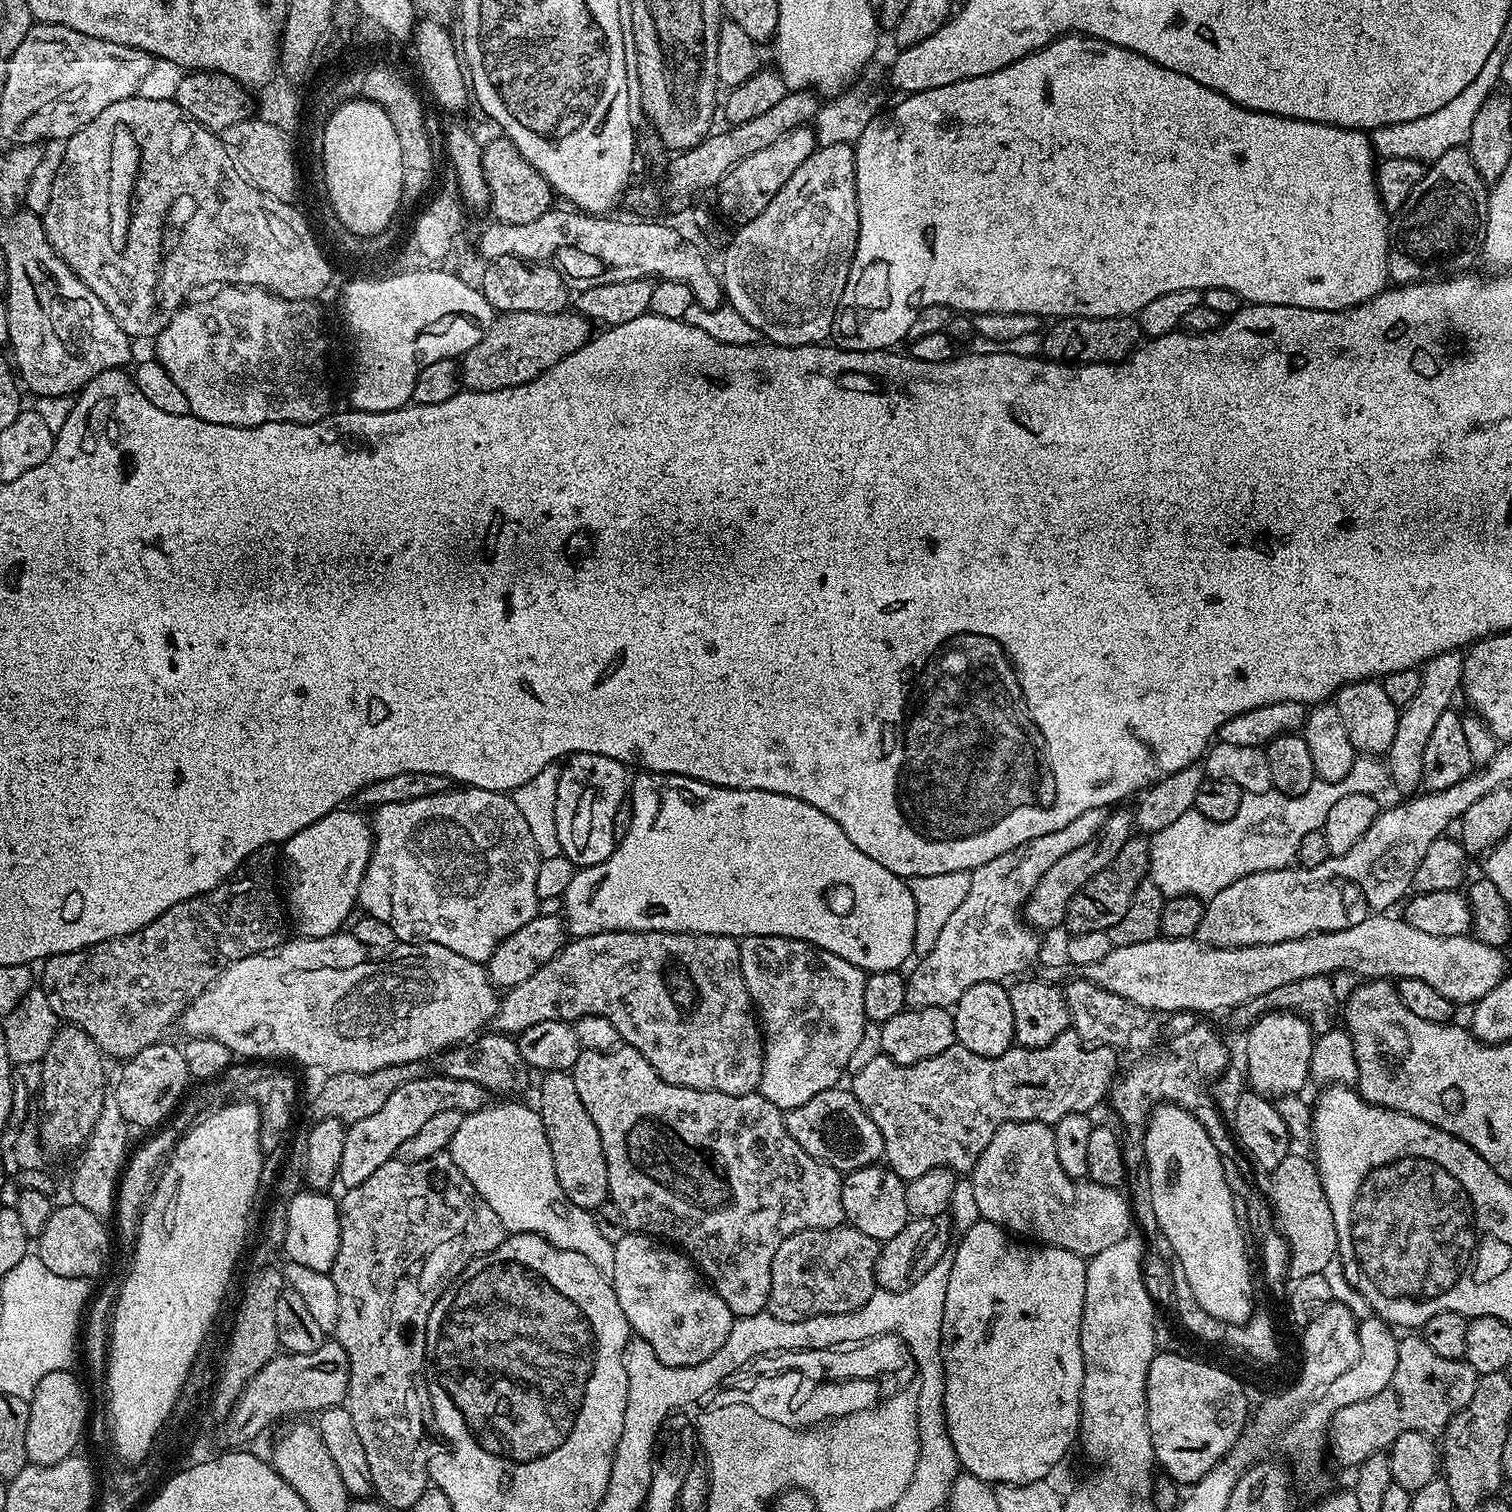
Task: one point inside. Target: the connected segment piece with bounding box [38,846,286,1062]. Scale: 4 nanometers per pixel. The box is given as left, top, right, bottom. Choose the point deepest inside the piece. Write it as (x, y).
(124, 992)

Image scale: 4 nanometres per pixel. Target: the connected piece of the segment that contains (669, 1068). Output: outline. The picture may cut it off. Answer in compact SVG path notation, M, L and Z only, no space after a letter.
M599 932L573 939L526 982L507 989L496 1009L494 1028L503 1034L519 1034L538 1022L575 1022L584 1016L604 1016L618 1030L621 1041L637 1048L657 1074L674 1086L735 1096L760 1087L764 1038L746 990L746 978L742 978L737 937L693 932Z

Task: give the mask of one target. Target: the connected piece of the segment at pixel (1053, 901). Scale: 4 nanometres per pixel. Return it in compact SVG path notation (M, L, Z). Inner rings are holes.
M1124 806L1109 811L1105 815L1102 826L1094 834L1094 838L1090 838L1090 842L1086 842L1086 846L1078 846L1078 850L1070 850L1070 854L1058 858L1058 862L1054 862L1054 866L1050 866L1050 870L1046 870L1046 874L1042 876L1038 886L1034 886L1027 902L1024 903L1023 919L1036 930L1041 930L1040 928L1059 929L1063 925L1066 910L1070 906L1074 894L1078 894L1078 890L1082 890L1082 886L1086 886L1086 882L1090 882L1090 878L1094 878L1094 874L1098 874L1098 870L1110 866L1110 862L1114 862L1114 857L1118 855L1118 850L1122 850L1122 846L1126 846L1126 842L1133 839L1133 836L1133 813L1127 812Z

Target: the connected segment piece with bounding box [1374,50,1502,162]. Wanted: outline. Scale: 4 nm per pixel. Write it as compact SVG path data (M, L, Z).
M1490 50L1490 58L1486 58L1486 63L1488 68L1482 66L1484 76L1474 78L1474 82L1470 82L1470 86L1466 86L1466 90L1462 90L1462 94L1458 94L1454 102L1446 102L1442 110L1434 110L1434 114L1424 118L1414 118L1410 122L1388 124L1384 128L1375 129L1375 155L1385 160L1412 159L1431 162L1442 158L1446 150L1467 145L1470 126L1474 126L1474 114L1478 114L1478 110L1482 108L1482 102L1493 93L1492 86L1496 86L1500 78L1502 62L1500 56L1496 56L1496 51Z

